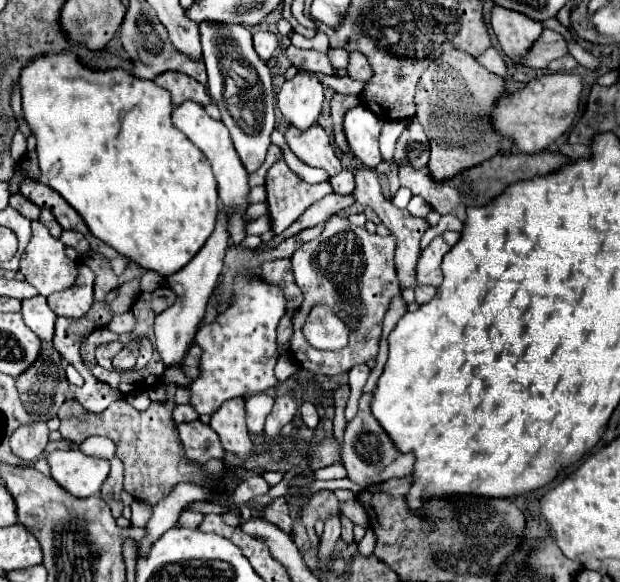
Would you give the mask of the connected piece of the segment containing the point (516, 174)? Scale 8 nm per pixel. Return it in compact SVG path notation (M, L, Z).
M515 153L515 155L495 155L493 159L485 161L483 165L477 165L473 169L467 169L463 173L459 173L459 177L453 177L451 181L437 185L431 177L429 177L429 168L426 165L415 171L409 165L399 165L398 177L399 183L403 187L409 187L413 195L421 195L433 209L437 209L441 215L451 215L453 211L457 213L457 219L465 219L465 209L469 205L485 205L489 199L497 197L499 193L503 193L503 189L515 181L525 181L525 179L533 179L535 175L545 175L551 171L557 171L559 167L563 167L569 159L559 155L559 153L535 153L535 155L523 155L523 153Z

